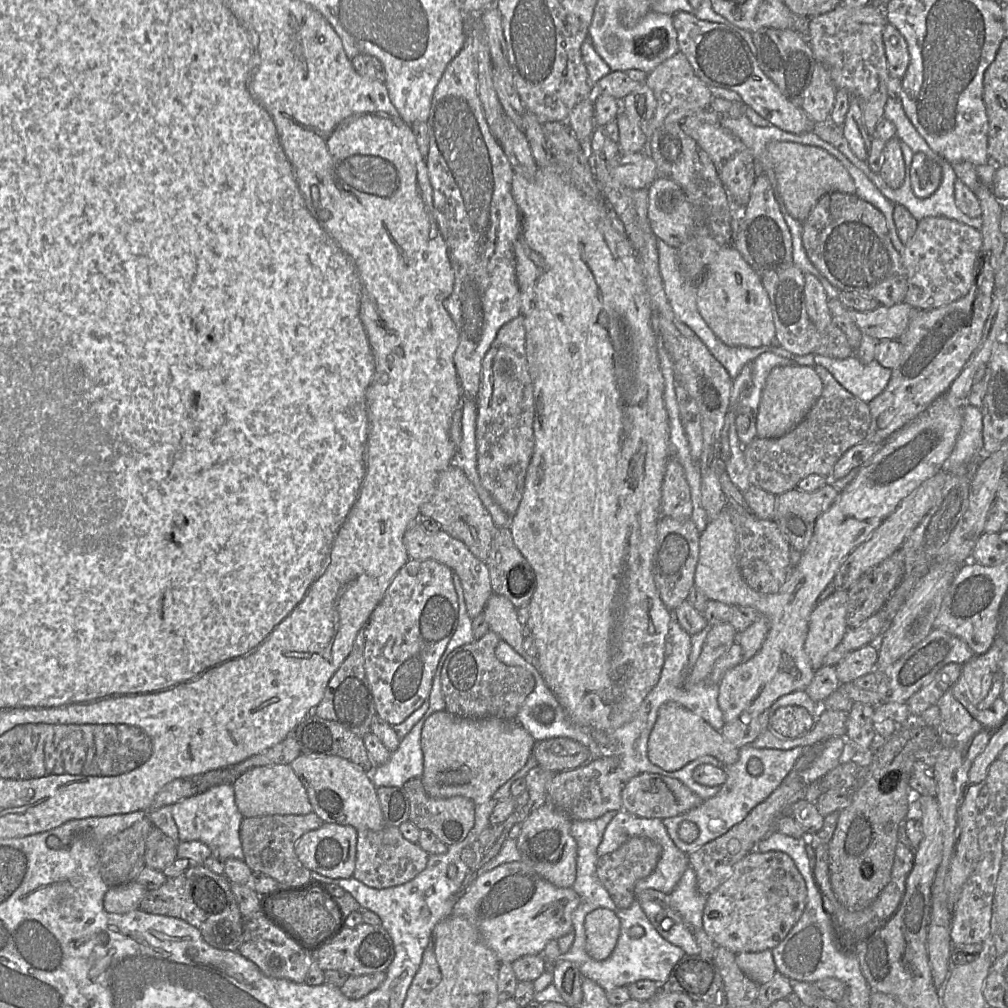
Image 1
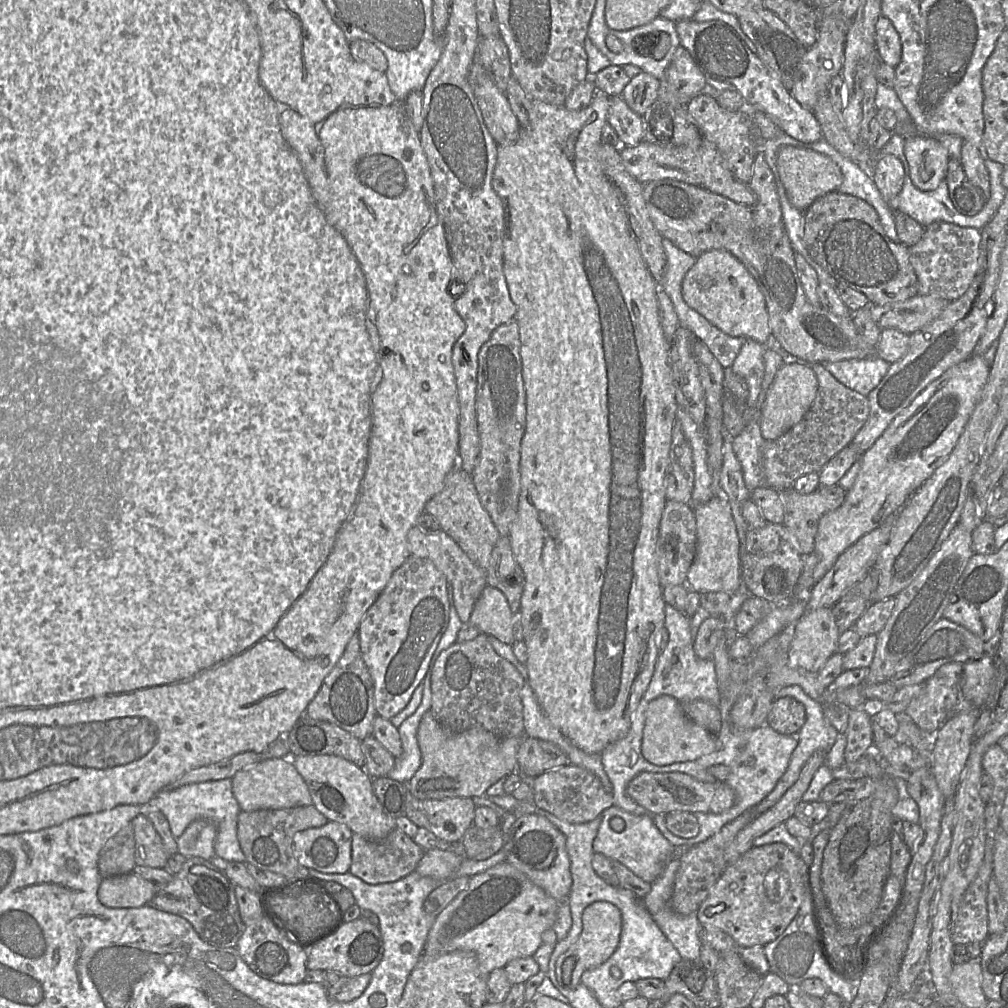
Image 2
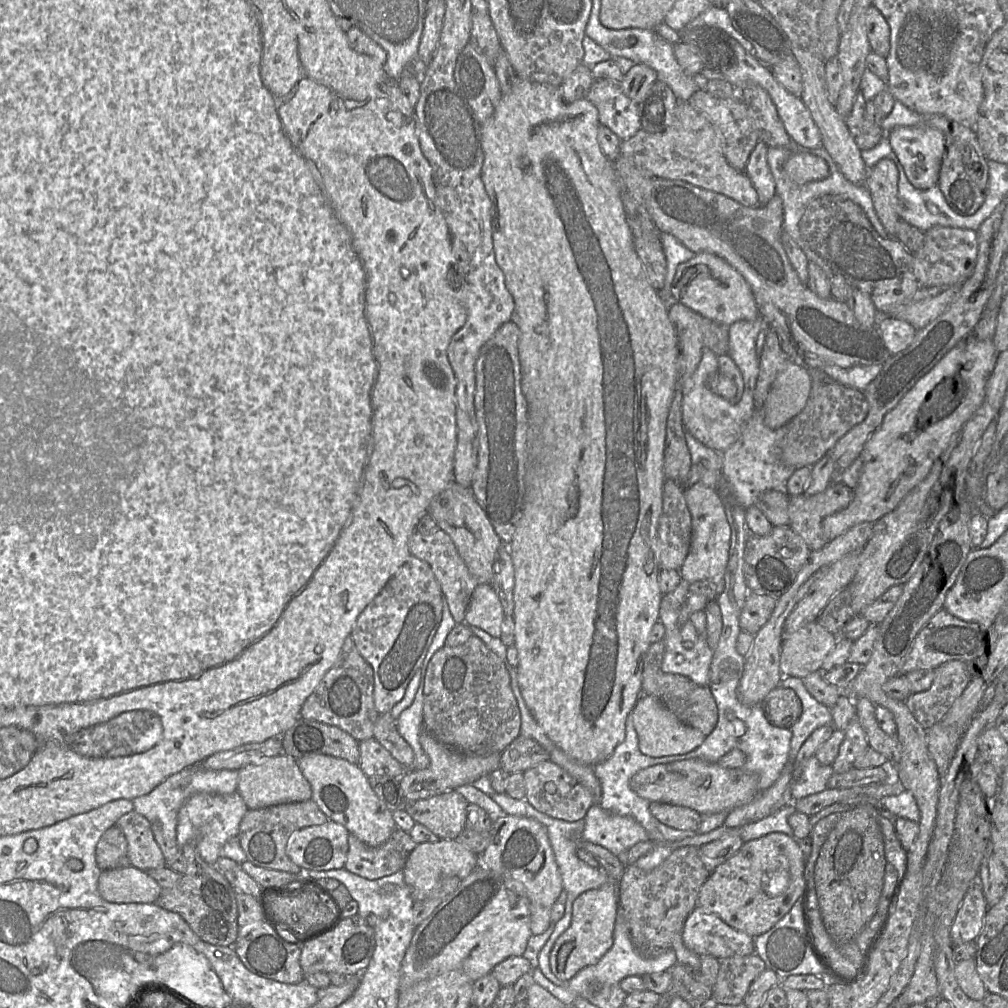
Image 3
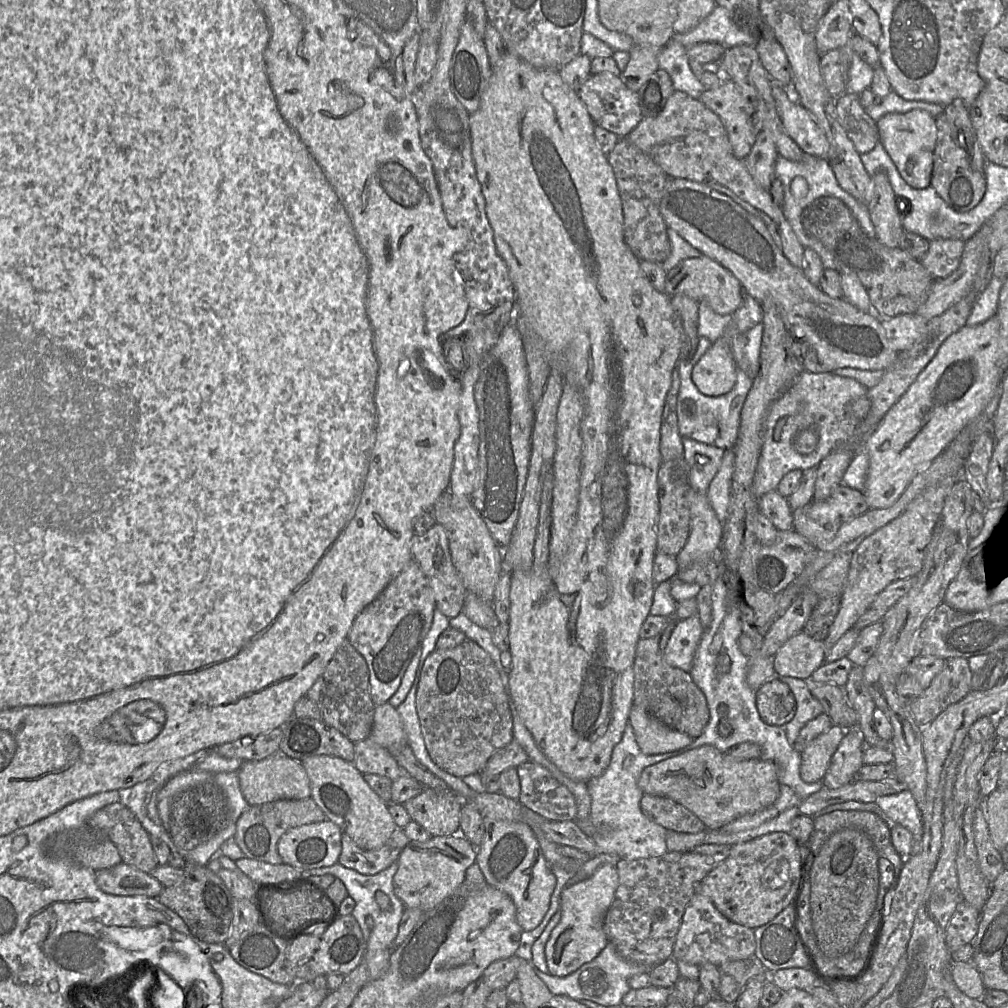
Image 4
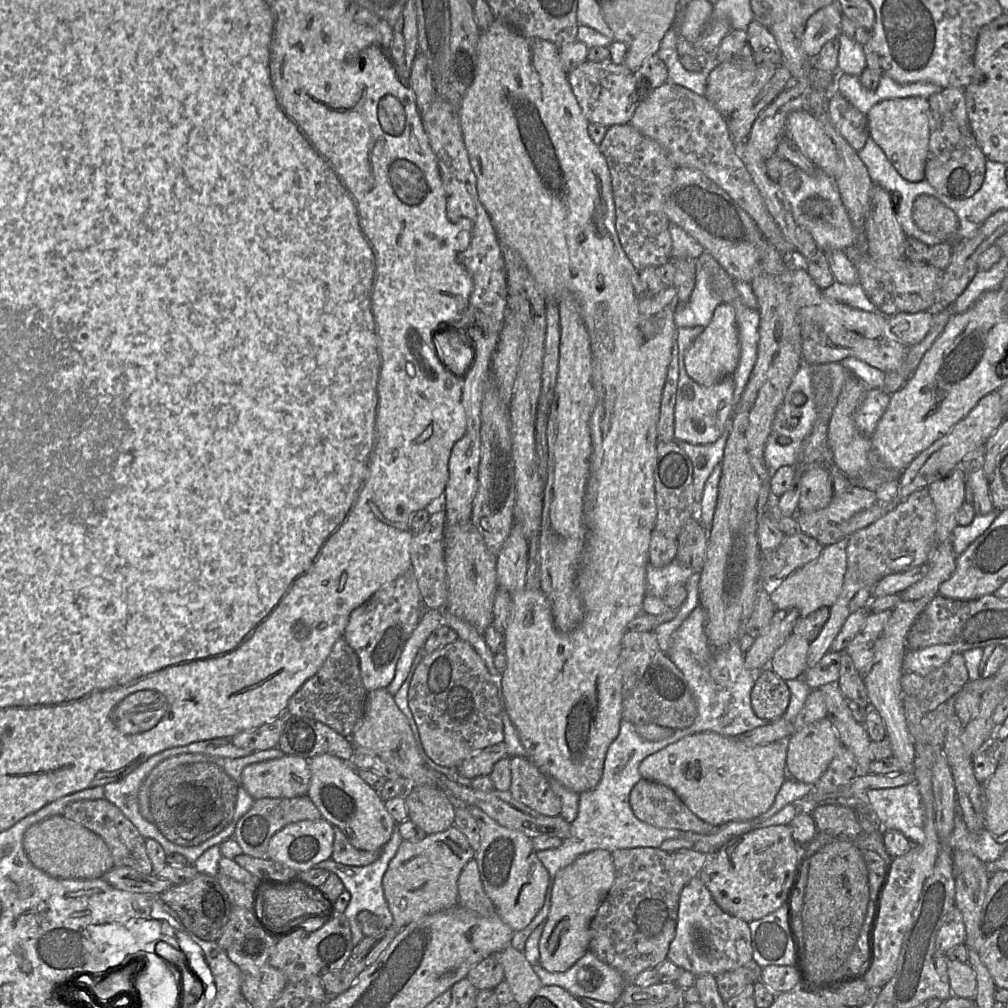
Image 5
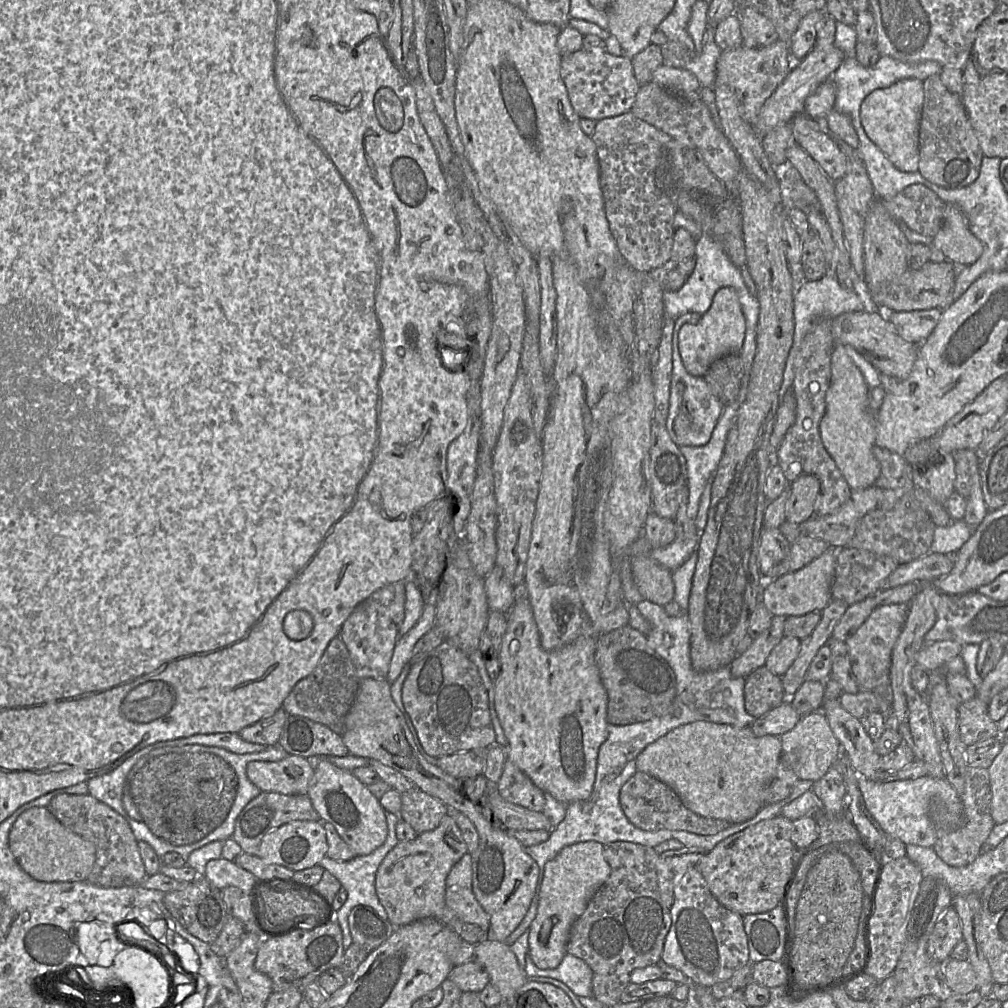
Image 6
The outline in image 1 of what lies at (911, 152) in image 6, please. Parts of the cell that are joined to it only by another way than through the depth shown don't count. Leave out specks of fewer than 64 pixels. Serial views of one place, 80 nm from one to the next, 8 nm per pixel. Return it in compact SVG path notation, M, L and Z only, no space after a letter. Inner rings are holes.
M914 153L910 168L911 187L916 197L930 197L940 186L942 168L937 159L924 153Z

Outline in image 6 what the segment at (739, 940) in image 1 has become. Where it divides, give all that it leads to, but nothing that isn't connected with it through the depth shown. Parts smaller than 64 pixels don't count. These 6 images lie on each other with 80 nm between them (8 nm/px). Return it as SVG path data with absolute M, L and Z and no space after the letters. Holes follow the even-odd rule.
M779 814L739 831L720 841L712 850L703 853L696 867L704 877L712 895L725 908L740 914L768 912L782 901L789 883L798 851L791 841L792 821Z

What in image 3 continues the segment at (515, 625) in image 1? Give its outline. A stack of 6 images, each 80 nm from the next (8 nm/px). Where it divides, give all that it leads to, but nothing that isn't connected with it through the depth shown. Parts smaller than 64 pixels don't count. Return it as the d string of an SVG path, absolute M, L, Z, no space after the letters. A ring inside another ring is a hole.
M487 583L476 586L466 610L465 623L500 638L504 618L503 607L494 588Z

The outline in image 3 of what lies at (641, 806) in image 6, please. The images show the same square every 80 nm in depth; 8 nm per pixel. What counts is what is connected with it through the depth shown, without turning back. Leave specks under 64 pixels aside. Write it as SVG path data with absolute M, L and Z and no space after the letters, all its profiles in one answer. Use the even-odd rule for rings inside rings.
M650 802L649 810L662 824L677 830L695 831L701 824L701 814L687 807Z

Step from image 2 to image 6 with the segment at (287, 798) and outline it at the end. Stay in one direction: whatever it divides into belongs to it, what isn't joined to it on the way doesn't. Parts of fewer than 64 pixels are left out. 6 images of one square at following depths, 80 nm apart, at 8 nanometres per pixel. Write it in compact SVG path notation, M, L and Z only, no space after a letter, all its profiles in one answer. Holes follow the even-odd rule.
M289 755L276 762L249 762L246 772L261 792L307 795L314 769L305 757Z

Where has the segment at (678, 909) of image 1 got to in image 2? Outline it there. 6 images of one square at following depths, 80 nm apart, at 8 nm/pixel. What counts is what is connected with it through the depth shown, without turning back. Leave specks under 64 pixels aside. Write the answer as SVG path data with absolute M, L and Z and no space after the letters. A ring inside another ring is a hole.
M671 858L667 862L659 878L651 884L651 890L642 900L642 903L654 922L659 924L662 933L678 950L682 959L700 961L700 949L702 946L702 926L698 920L697 911L688 915L681 915L676 913L671 907L671 897L673 894L675 875L678 867L678 858Z

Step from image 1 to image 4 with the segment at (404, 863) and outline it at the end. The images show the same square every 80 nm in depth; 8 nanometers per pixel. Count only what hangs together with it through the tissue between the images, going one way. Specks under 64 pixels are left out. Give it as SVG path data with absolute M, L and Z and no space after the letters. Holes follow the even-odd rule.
M397 828L388 841L377 850L363 850L345 833L342 833L342 851L338 863L364 875L374 875L387 869L399 858L401 851L410 842Z

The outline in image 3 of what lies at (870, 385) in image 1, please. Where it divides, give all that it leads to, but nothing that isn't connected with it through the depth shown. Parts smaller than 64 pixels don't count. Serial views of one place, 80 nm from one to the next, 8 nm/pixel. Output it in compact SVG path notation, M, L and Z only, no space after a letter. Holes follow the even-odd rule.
M883 364L856 365L847 368L837 365L827 365L823 367L823 370L844 386L863 392L879 375L882 367Z

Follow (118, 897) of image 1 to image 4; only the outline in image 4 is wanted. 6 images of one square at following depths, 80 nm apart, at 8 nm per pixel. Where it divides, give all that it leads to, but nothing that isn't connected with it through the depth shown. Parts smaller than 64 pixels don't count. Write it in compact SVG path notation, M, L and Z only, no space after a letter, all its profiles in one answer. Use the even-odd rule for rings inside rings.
M123 862L96 872L96 884L107 894L157 898L164 886L151 874Z

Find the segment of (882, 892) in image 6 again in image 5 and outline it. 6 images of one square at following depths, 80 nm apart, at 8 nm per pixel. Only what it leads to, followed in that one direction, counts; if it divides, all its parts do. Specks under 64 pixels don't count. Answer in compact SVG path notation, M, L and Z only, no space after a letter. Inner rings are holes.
M952 699L941 704L936 710L927 713L923 719L923 727L928 737L928 743L916 742L915 744L914 773L924 814L925 840L922 845L918 845L904 856L893 858L889 866L888 884L880 897L879 911L877 912L878 920L874 934L874 961L863 979L873 991L880 990L896 972L904 936L911 922L913 910L918 903L925 880L933 871L937 855L940 851L940 842L935 825L932 765L934 761L934 748L938 746L942 750L947 730L947 721L955 714Z

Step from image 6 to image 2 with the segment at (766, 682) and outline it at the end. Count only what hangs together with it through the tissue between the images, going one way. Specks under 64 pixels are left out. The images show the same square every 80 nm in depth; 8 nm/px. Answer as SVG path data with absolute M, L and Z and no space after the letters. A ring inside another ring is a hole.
M793 697L775 699L767 724L776 732L796 736L806 721L804 705Z

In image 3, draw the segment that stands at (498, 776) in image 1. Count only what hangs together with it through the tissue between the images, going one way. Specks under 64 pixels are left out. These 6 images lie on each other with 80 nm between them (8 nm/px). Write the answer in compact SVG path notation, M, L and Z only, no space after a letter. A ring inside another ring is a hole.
M424 723L419 741L429 758L430 764L426 769L407 771L400 777L400 788L406 800L422 800L455 791L459 786L472 785L479 778L489 776L500 769L501 753L467 755L454 751L441 744L426 731Z

